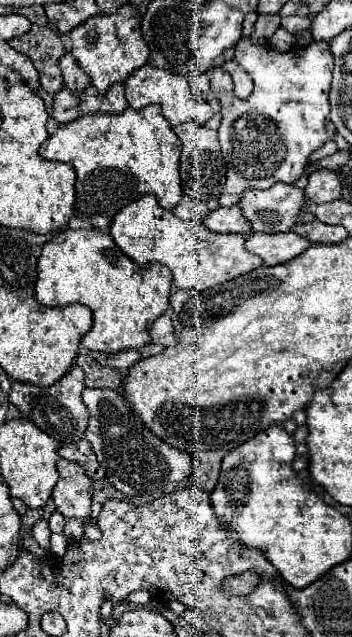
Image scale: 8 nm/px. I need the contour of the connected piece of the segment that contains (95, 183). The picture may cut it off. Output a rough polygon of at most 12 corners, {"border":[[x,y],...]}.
{"border":[[156,104],[62,124],[40,156],[76,170],[98,230],[144,194],[182,198],[180,142]]}

